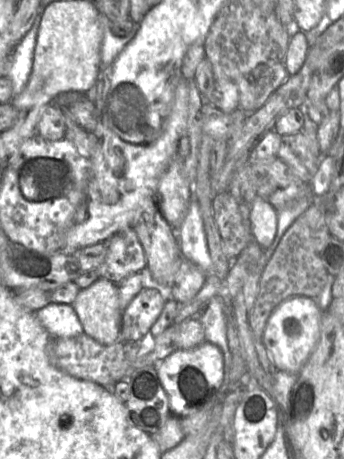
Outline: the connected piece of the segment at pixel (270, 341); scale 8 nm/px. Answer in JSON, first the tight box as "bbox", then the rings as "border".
{"bbox":[262,296,323,373],"border":[[[295,296],[281,302],[269,316],[262,342],[277,370],[296,373],[301,370],[320,336],[323,310],[314,299]]]}

